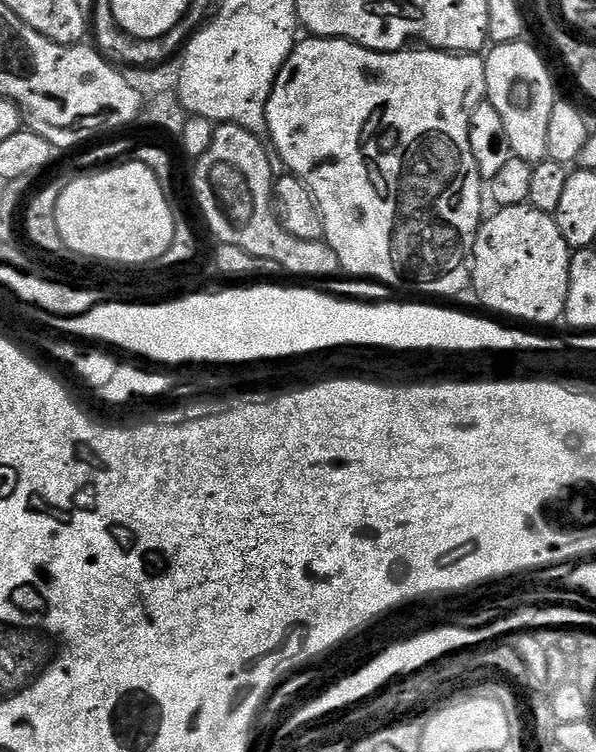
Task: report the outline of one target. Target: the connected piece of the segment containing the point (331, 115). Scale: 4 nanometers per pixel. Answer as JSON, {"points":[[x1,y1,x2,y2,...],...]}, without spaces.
{"points":[[307,38,301,39,296,47,292,49,290,58,282,66,278,78,272,87,272,93,266,106,266,122,268,123,267,139,272,140,271,147,275,155,282,158,285,169,293,176,299,176,305,186,312,192,312,198,316,201,316,209,320,212,320,217,324,223,324,240,338,254,338,262,341,269,349,277,367,278,373,282,379,282,391,286,393,289,413,288,416,292,425,292,425,297,436,298,432,296,456,296,465,287,470,284,470,257,472,247,476,241,476,232,480,229,482,215,480,216,480,187,482,181,478,162,474,158,474,150,470,150,470,109,477,108,479,104,485,103,486,100,486,66,484,65,484,56,480,54,457,54,455,52,437,52,435,50,420,50,424,52,408,52,412,50,401,50,399,52,375,52,369,48,363,48,357,44,351,44,349,40,330,40,327,38]]}

